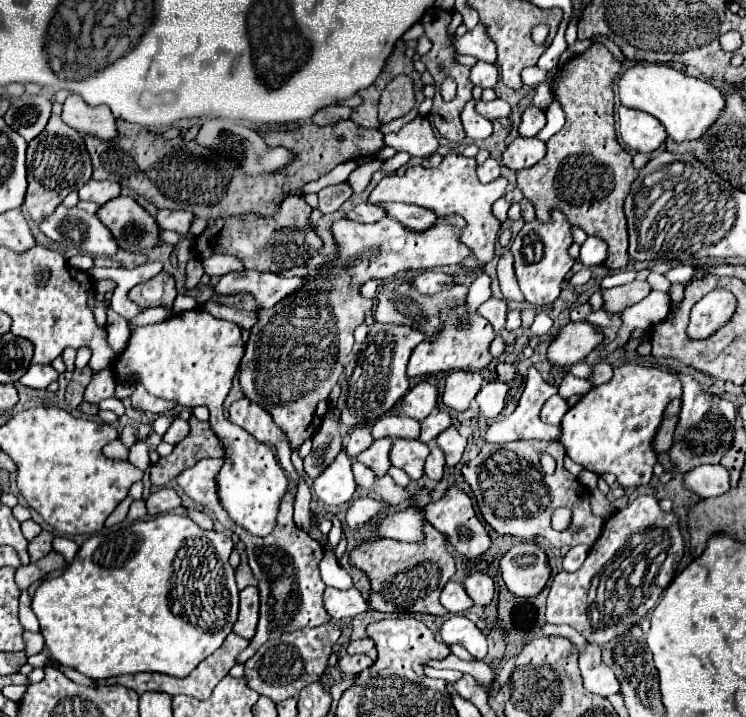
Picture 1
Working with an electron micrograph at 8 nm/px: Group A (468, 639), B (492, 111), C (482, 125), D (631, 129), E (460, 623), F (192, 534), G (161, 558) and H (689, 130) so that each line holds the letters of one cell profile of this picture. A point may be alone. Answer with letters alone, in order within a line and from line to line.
A E
B
C
D
F G
H

